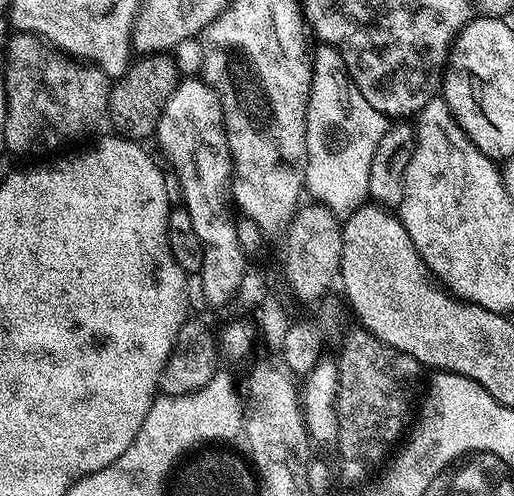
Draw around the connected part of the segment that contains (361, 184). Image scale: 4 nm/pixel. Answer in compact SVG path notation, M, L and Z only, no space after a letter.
M314 47L311 59L313 81L305 111L305 187L316 203L326 204L344 218L369 200L371 158L375 158L375 146L379 146L391 120L359 94L337 49Z

